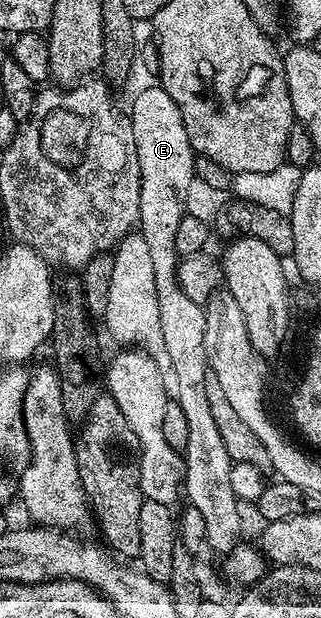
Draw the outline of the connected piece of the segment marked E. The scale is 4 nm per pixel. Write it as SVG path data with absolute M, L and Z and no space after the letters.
M152 84L143 89L133 100L129 109L133 138L137 149L138 167L141 168L141 202L138 204L139 225L137 232L145 240L152 260L154 287L157 291L158 320L161 321L161 332L165 341L166 352L170 358L170 371L175 374L177 395L175 401L185 413L188 421L189 437L186 440L184 455L184 495L186 501L197 508L204 517L206 530L206 547L220 556L232 552L240 541L239 534L243 526L241 509L238 498L229 485L229 472L232 471L232 460L225 448L221 434L214 423L213 412L210 411L208 396L206 395L205 380L208 376L207 355L204 352L205 318L204 307L191 300L185 294L178 282L178 268L181 255L177 252L177 231L181 220L187 216L185 204L191 196L191 182L195 173L195 153L185 130L184 118L180 108L174 104L162 86Z

